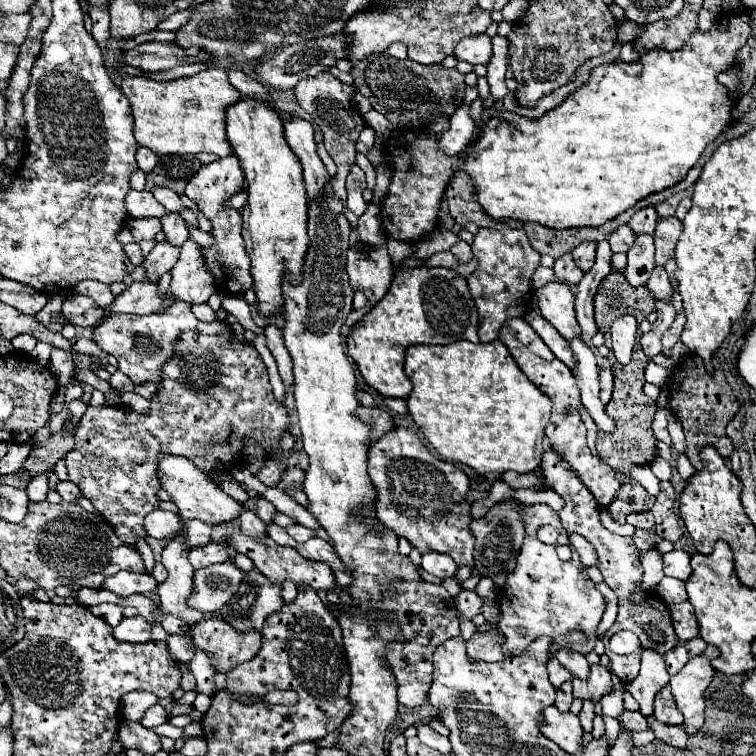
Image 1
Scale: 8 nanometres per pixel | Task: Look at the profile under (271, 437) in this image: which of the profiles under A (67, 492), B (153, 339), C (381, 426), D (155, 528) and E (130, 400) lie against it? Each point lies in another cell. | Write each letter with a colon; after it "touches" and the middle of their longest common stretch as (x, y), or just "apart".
A: touches (77, 486)
B: touches (179, 338)
C: apart
D: touches (144, 518)
E: touches (138, 412)

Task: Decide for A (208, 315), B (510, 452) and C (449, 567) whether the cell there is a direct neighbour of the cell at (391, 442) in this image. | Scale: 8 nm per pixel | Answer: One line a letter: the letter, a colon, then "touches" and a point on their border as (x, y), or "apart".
A: apart
B: touches (430, 448)
C: touches (444, 553)

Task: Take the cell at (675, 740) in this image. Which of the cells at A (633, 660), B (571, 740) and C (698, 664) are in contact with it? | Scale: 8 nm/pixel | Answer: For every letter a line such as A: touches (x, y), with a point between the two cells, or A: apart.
A: apart
B: apart
C: touches (685, 729)

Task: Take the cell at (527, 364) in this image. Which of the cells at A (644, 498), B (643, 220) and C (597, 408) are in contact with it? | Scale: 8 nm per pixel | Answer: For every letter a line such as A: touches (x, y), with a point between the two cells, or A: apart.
A: touches (614, 497)
B: apart
C: touches (577, 388)

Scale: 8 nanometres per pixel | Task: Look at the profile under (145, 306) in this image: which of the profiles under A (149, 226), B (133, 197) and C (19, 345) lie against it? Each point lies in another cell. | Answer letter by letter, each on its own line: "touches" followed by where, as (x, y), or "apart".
A: apart
B: apart
C: apart

